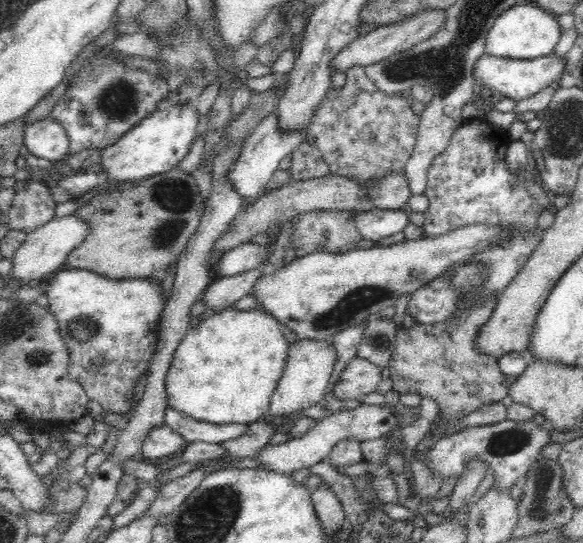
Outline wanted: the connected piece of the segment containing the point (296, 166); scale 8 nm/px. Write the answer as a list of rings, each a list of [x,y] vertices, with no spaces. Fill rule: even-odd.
[[[307,140],[300,143],[291,155],[289,170],[292,180],[311,180],[331,174],[330,166],[323,158],[322,152]]]

